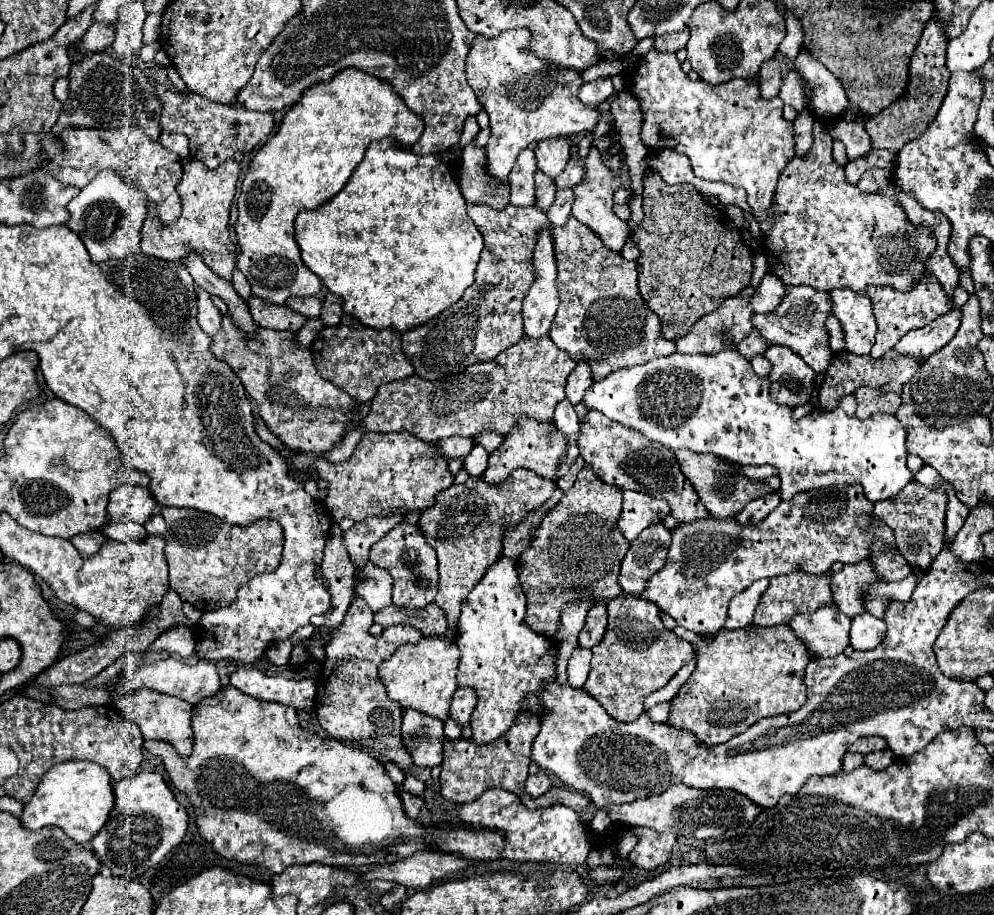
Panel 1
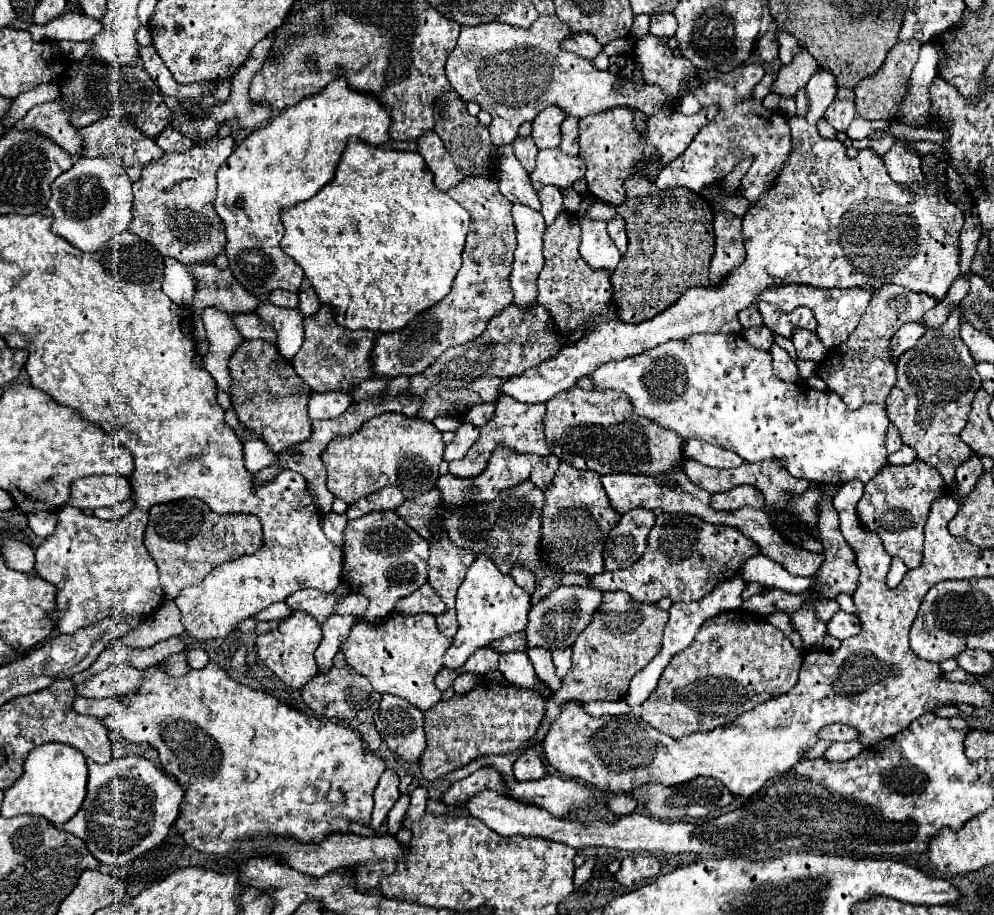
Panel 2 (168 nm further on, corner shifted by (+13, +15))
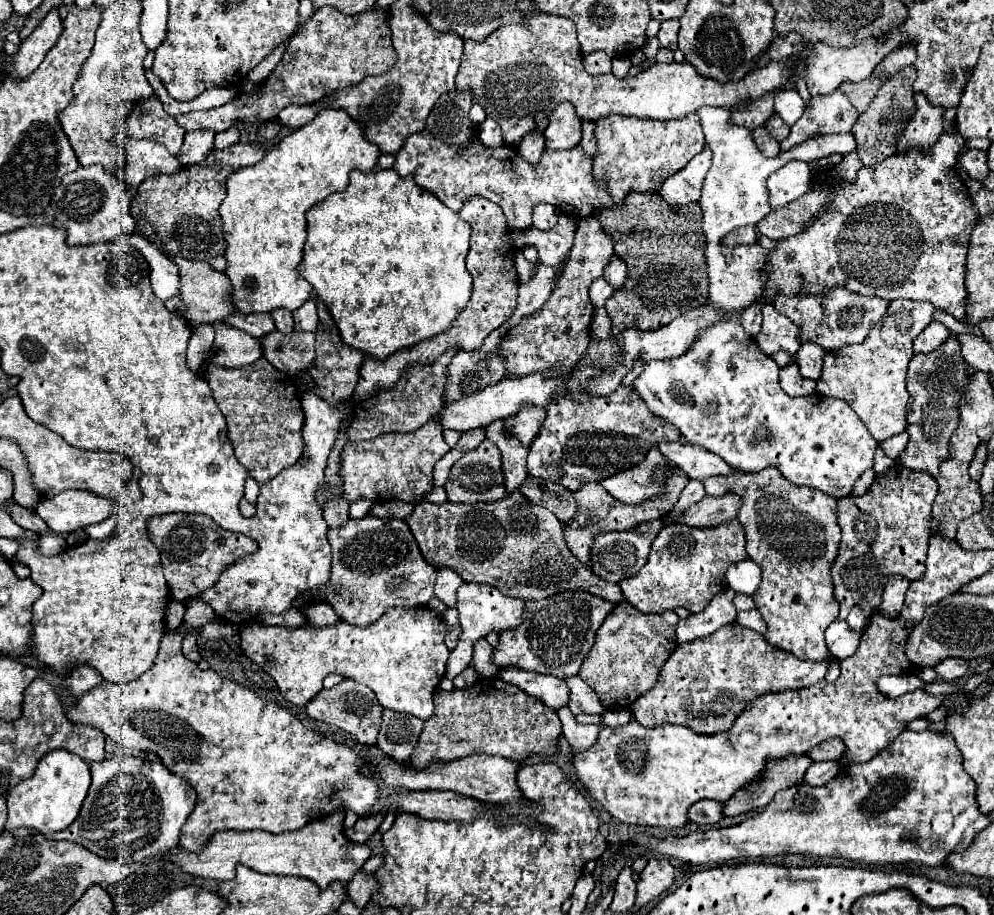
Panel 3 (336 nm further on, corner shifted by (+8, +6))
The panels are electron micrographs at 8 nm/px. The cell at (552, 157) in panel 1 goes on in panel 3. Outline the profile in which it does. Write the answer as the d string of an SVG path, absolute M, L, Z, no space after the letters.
M570 102L558 104L548 120L550 120L550 124L544 130L546 148L566 150L566 148L574 148L580 144L580 140L582 140L580 118Z

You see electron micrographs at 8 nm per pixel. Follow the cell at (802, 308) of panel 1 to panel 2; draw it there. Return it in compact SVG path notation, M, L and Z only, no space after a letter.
M795 329L793 331L793 345L797 349L797 357L799 359L807 359L807 361L821 361L827 353L827 349L823 347L821 339L815 333L809 333L807 329Z

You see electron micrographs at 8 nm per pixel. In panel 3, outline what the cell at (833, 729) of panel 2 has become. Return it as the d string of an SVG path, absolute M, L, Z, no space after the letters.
M826 740L818 746L814 746L812 750L806 752L806 756L812 760L812 762L824 762L824 760L840 760L842 758L842 752L844 752L844 744L842 740Z

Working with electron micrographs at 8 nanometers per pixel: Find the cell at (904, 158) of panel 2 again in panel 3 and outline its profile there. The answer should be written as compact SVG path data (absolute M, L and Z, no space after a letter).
M916 94L916 108L918 116L914 116L902 136L898 138L898 152L910 148L910 146L922 146L930 148L944 130L944 108L932 106L924 94Z

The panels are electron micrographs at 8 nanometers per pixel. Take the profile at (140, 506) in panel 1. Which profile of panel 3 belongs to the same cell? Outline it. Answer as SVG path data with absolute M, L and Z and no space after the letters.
M66 490L38 504L36 514L58 534L68 534L98 524L118 506L114 498L98 498L82 490Z

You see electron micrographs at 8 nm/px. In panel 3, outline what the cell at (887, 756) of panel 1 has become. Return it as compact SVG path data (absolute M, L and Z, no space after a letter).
M820 762L820 764L812 764L806 774L804 774L804 782L808 786L822 786L826 782L830 782L838 772L842 770L842 766L838 762Z

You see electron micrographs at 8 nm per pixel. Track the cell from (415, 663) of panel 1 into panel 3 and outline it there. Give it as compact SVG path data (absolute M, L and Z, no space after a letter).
M426 606L390 608L370 626L350 626L346 622L338 622L334 626L286 628L286 626L262 626L258 622L252 622L240 628L240 650L246 658L250 658L256 666L260 666L268 676L274 678L280 694L294 706L306 706L322 690L322 680L328 674L340 674L344 678L370 686L384 708L426 720L434 710L432 704L434 690L438 688L440 680L446 674L446 660L450 652L444 644L444 634L446 634L446 622L442 620L440 614L432 612Z

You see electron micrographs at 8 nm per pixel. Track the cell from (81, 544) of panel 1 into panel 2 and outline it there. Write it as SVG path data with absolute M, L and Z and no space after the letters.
M33 513L29 515L29 525L37 537L47 537L57 527L57 517L53 513Z

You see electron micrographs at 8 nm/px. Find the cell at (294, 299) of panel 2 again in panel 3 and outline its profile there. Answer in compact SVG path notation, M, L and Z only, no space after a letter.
M274 310L272 318L274 318L274 322L276 322L276 330L280 330L280 332L284 332L284 334L288 334L288 332L294 330L292 312L288 312L288 310Z

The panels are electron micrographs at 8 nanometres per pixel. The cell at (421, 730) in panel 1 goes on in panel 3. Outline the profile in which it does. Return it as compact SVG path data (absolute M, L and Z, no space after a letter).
M384 710L378 734L378 746L394 760L406 762L418 742L422 726L424 722L410 714Z

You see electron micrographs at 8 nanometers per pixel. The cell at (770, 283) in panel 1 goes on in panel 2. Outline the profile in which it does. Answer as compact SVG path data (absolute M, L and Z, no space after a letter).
M773 285L763 289L757 295L757 301L767 301L767 303L775 303L783 313L793 311L799 305L805 305L813 311L819 327L817 327L817 335L823 341L823 345L827 349L833 349L841 343L845 343L845 339L849 339L849 333L855 329L855 325L859 323L861 315L867 309L867 303L871 299L871 291L861 289L861 287L853 287L853 289L821 289L821 287L809 287L809 285Z

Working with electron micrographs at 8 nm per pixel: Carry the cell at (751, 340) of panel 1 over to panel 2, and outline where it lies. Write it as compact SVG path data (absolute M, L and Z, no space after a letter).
M755 303L739 311L739 323L741 323L741 325L743 325L745 329L749 329L749 327L759 327L759 325L763 325L761 313L759 313L759 309L757 309L757 305L755 305Z

